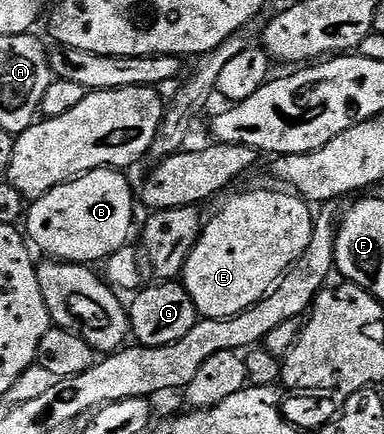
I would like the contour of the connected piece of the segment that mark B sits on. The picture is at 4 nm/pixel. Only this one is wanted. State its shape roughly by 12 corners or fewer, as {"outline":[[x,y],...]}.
{"outline":[[95,169],[28,206],[46,258],[101,263],[126,248],[135,189]]}

